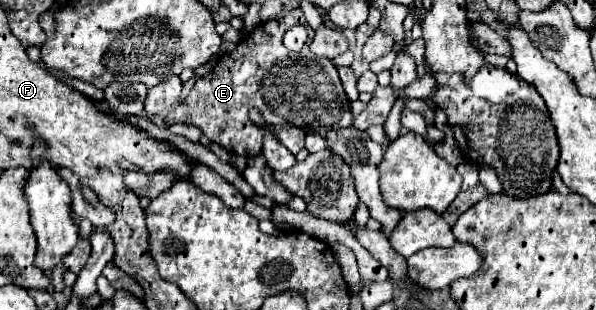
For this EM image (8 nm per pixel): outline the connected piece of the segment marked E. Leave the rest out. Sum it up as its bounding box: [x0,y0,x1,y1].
[167,22,351,158]

